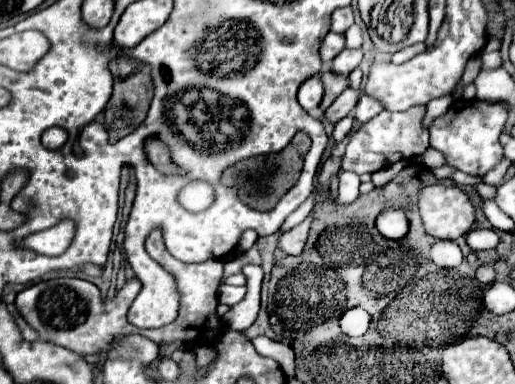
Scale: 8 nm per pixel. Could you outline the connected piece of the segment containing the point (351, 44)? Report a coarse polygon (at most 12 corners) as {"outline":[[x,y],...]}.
{"outline":[[352,25],[346,35],[346,47],[358,49],[362,45],[358,25]]}

